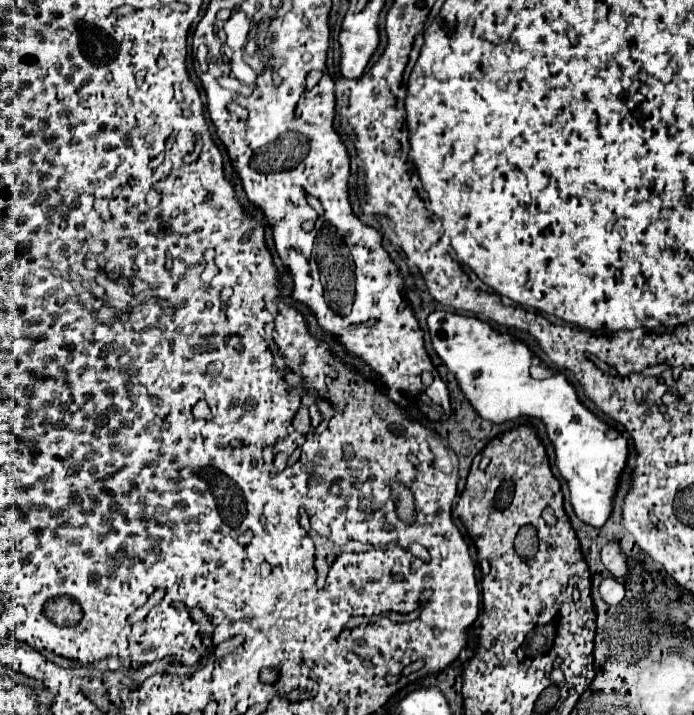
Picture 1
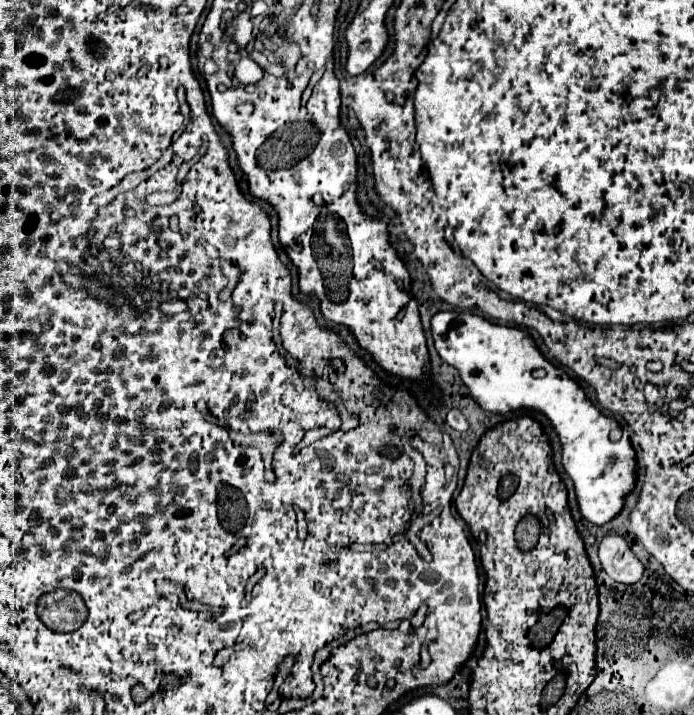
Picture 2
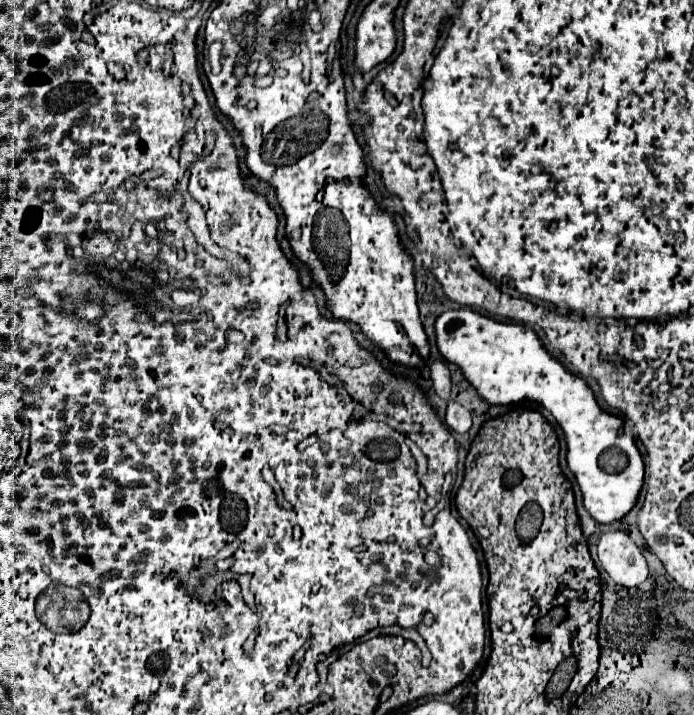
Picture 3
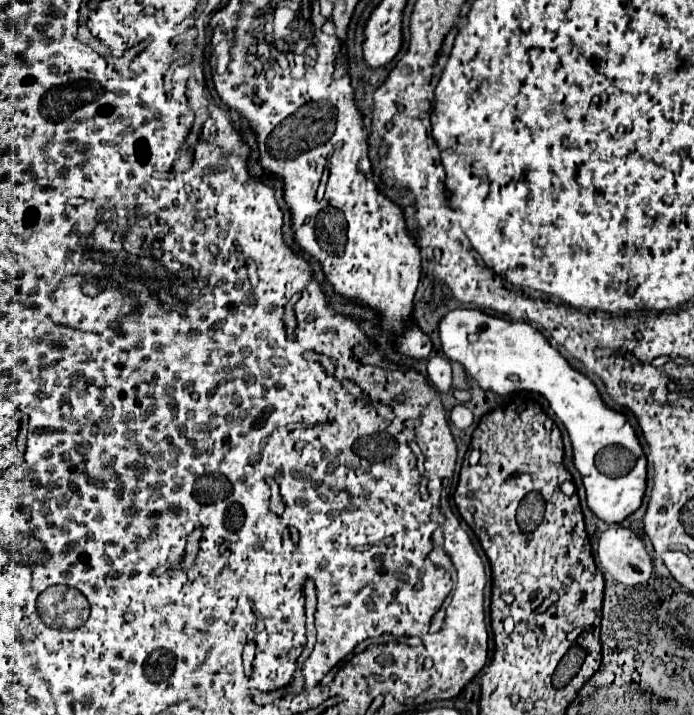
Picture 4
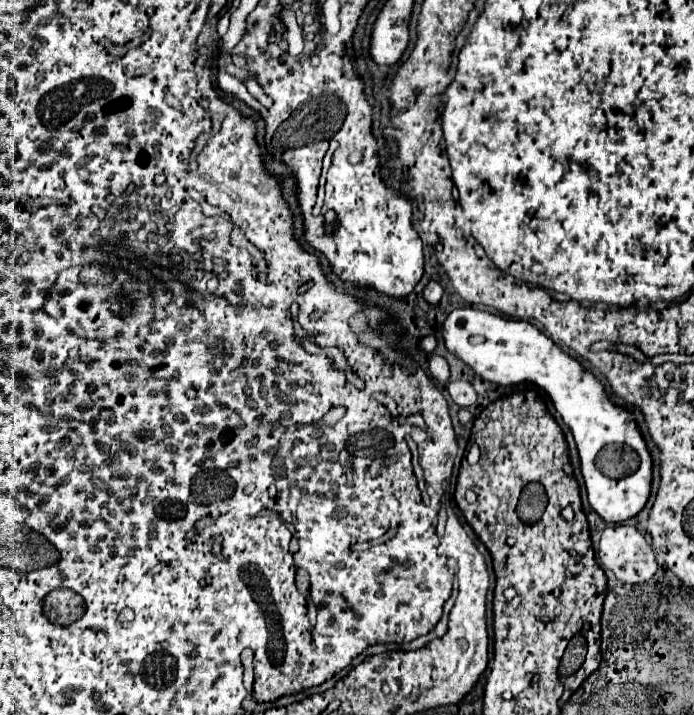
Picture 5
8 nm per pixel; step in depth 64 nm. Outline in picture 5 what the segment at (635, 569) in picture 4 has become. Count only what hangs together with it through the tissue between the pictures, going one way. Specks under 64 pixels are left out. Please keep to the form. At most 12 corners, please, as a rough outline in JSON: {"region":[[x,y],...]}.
{"region":[[608,526],[600,562],[626,584],[656,572],[634,526]]}

